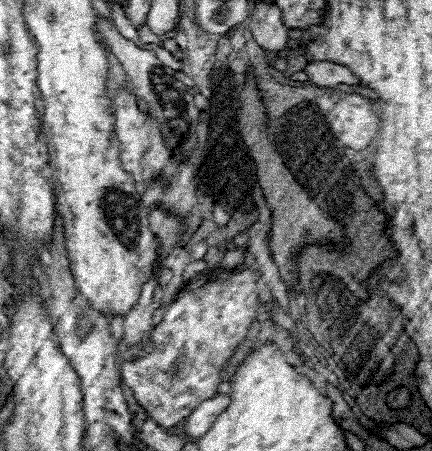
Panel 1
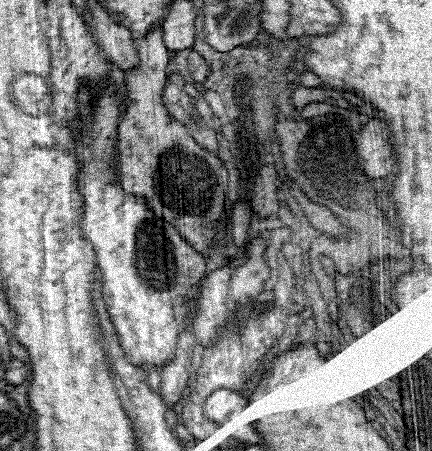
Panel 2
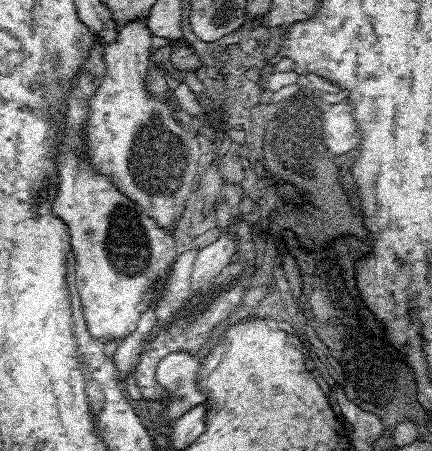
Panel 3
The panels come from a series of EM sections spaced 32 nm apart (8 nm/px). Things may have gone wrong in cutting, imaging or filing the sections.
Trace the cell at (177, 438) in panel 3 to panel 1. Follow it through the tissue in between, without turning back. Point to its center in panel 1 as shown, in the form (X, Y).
(201, 420)

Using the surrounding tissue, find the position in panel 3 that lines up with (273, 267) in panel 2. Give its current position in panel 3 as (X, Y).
(238, 243)

